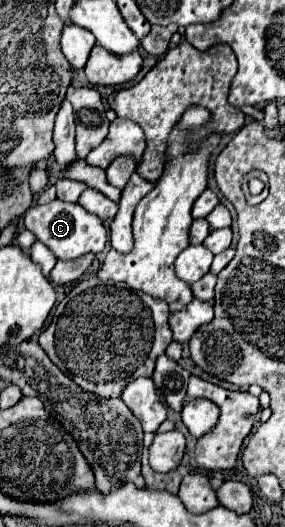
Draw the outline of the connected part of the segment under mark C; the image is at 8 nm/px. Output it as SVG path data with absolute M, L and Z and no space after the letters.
M52 200L50 204L44 204L44 206L36 204L24 214L24 226L44 246L48 246L54 252L54 256L60 260L74 260L74 258L80 258L88 252L98 254L104 250L106 240L108 240L108 230L100 222L100 218L86 212L80 204L72 204L72 202Z

